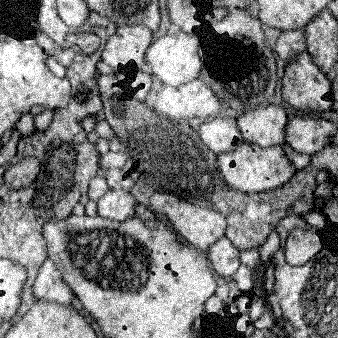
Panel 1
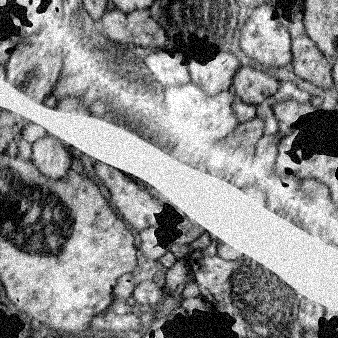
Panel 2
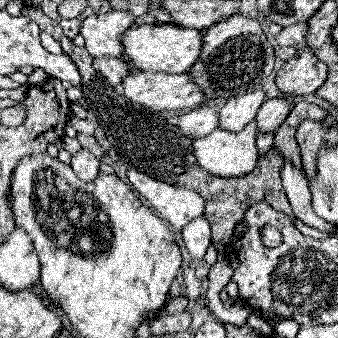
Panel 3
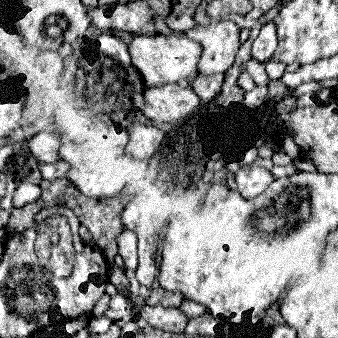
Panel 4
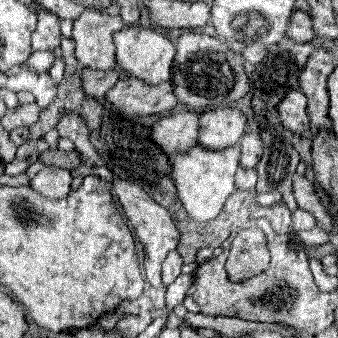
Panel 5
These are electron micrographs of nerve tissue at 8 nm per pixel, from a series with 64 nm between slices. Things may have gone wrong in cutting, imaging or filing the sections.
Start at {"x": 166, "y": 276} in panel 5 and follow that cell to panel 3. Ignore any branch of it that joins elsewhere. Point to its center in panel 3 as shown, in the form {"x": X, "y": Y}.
{"x": 197, "y": 237}

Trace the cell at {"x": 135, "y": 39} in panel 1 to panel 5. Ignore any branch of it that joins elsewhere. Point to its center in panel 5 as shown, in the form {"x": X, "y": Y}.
{"x": 93, "y": 32}

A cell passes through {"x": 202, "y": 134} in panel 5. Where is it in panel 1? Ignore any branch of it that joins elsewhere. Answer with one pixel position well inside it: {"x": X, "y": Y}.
{"x": 265, "y": 126}

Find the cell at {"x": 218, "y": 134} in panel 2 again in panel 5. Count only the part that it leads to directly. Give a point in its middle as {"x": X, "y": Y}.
{"x": 205, "y": 185}

